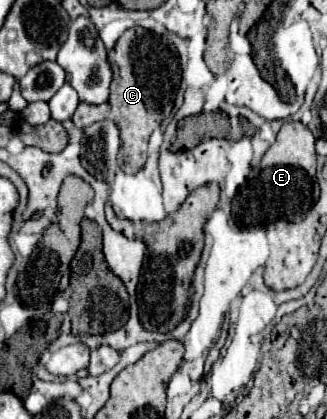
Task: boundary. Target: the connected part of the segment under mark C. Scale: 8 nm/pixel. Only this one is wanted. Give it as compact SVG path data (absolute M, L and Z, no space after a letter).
M129 27L115 43L111 51L107 51L109 63L117 69L117 79L111 83L111 97L109 97L109 111L107 117L119 125L121 131L121 157L119 167L125 173L137 173L147 159L147 141L153 129L171 113L175 93L181 81L181 67L179 57L167 45L167 41L141 27Z

